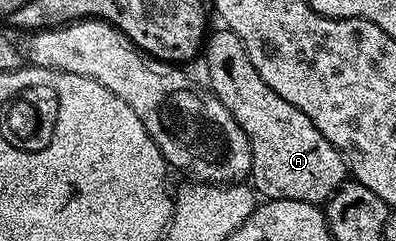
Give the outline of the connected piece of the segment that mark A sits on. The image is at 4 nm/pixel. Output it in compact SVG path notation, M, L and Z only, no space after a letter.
M219 27L205 41L210 92L237 119L251 148L250 184L260 198L268 201L297 199L310 205L325 203L348 180L349 170L337 147L313 127L313 123L293 103L285 103L249 63L249 55L233 30Z

